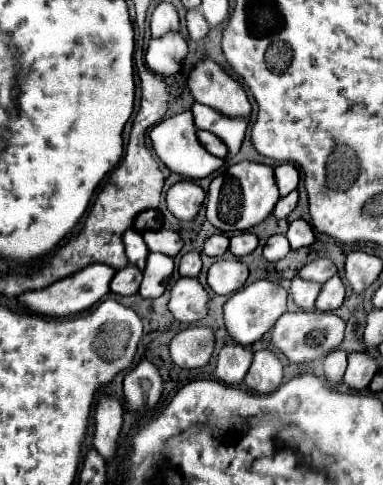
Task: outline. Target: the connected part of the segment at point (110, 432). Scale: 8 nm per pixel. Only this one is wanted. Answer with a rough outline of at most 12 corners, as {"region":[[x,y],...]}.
{"region":[[103,395],[95,407],[93,445],[115,455],[123,403]]}

